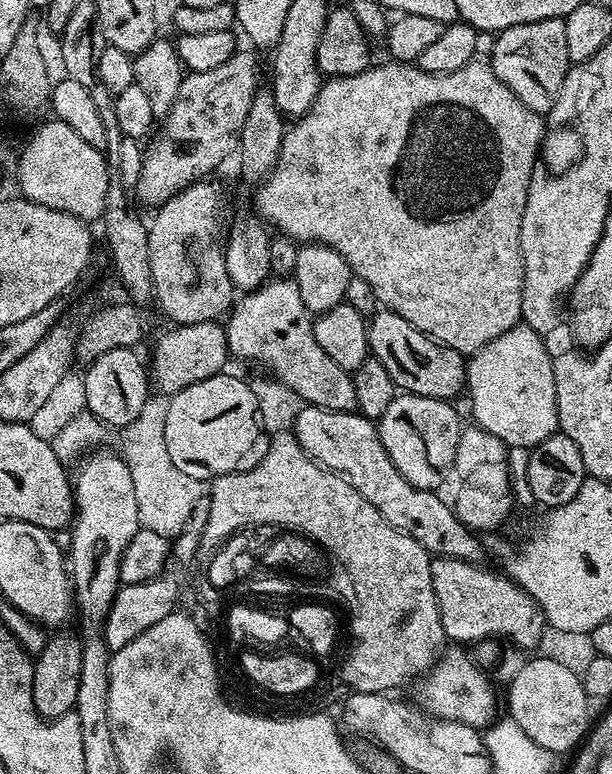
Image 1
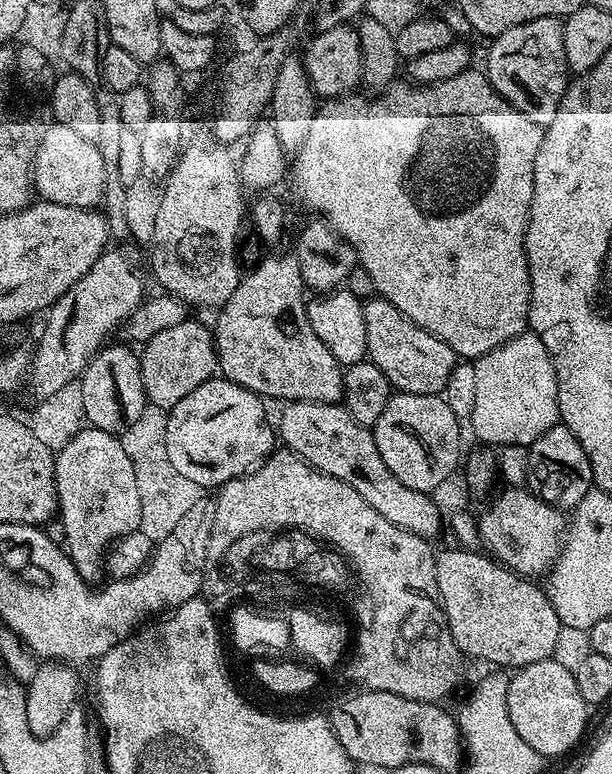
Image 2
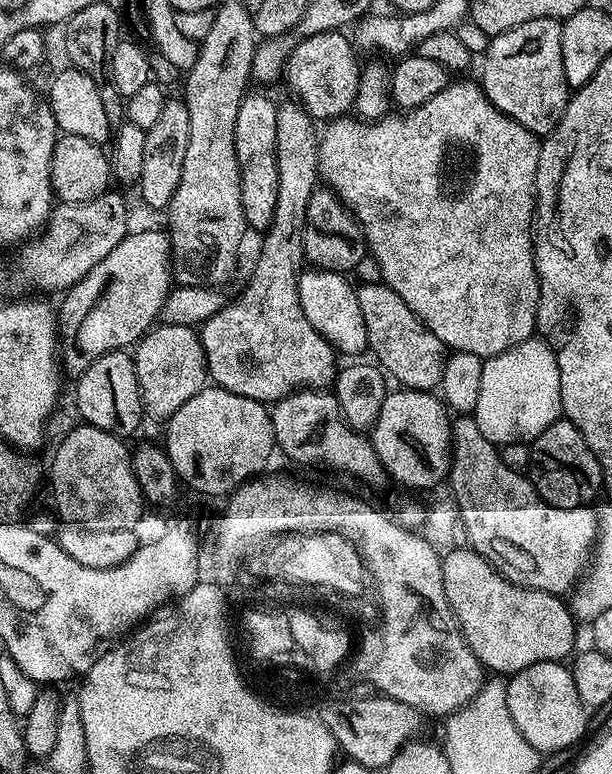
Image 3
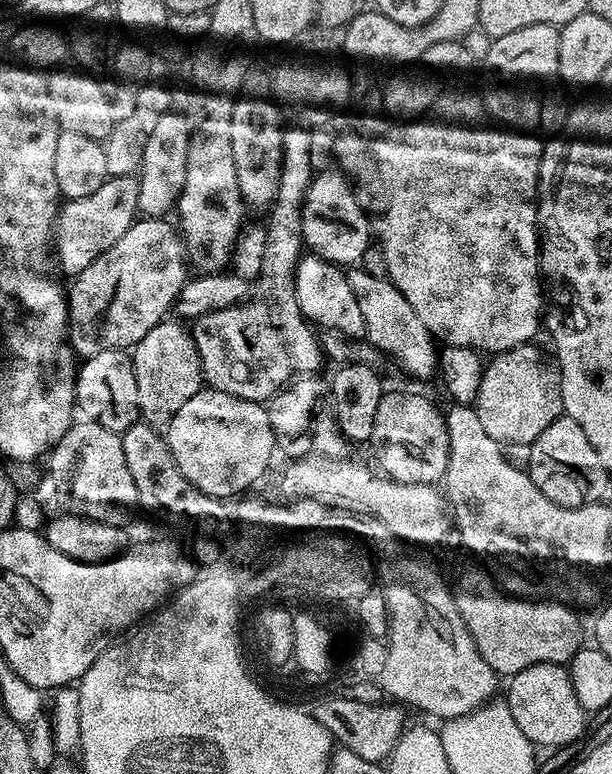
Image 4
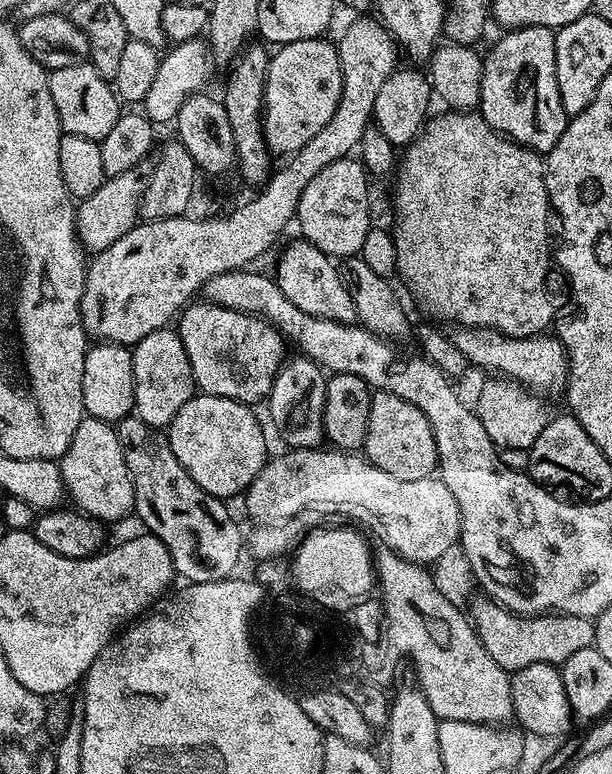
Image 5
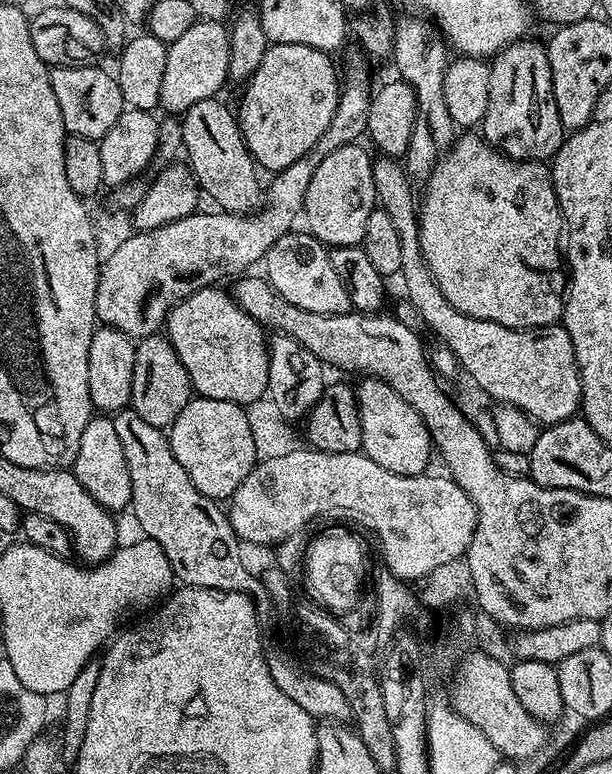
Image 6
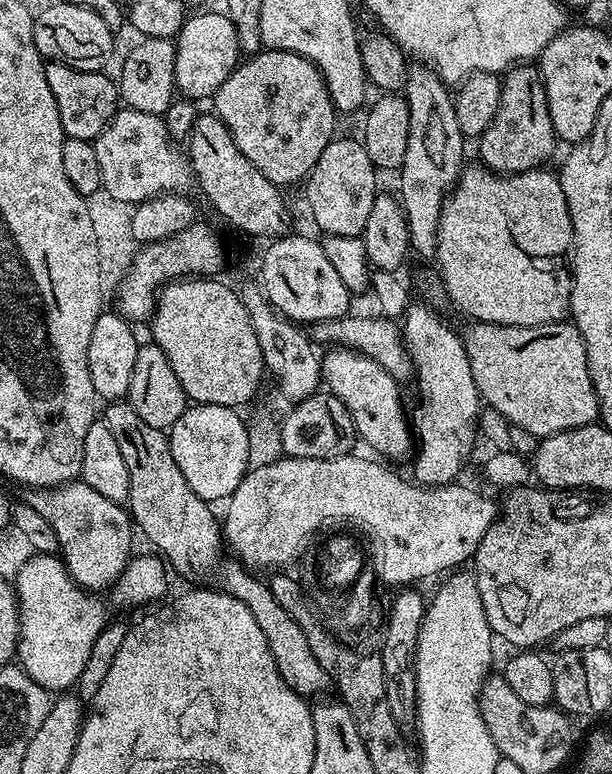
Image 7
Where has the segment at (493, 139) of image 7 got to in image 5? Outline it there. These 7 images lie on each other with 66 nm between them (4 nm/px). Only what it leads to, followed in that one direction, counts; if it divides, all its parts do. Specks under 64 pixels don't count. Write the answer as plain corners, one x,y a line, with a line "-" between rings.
542,26
514,28
503,33
504,37
484,56
482,70
482,94
478,114
501,136
507,136
523,148
546,154
562,138
569,117
562,106
562,94
558,94
556,77
556,32

